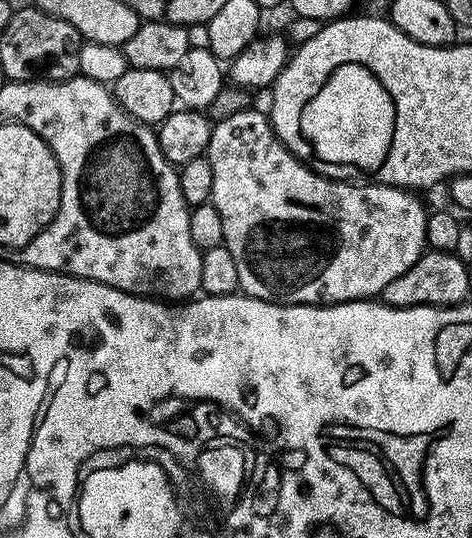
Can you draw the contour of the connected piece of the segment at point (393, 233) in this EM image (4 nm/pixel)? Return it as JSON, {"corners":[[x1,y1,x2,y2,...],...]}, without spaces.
{"corners":[[256,107,241,109,237,113,220,118,211,131,211,143,207,156,211,163,211,171,215,174,215,187,211,200,223,218,224,245,227,251,231,251,235,264,239,267,240,292,246,297,263,299,280,305,338,305,344,301,367,301,376,298,383,291,383,287,387,287,387,283,399,279,399,275,403,275,403,271,410,269,421,258,421,254,426,252,425,236,429,230,427,219,430,214,425,210,424,203,417,198,420,196,416,192,396,189,390,185,333,181,329,177,319,175,305,162,299,160,277,138,277,132,273,130,268,116,262,110,260,113]]}

